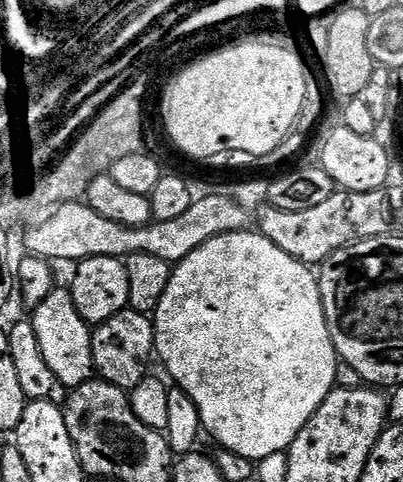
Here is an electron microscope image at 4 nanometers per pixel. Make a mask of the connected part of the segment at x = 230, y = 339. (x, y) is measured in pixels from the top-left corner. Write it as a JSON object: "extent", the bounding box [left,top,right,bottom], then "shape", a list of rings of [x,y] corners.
{"extent":[154,230,338,462],"shape":[[[256,230],[231,232],[210,238],[198,250],[194,250],[187,258],[181,260],[172,269],[170,286],[166,286],[166,294],[162,294],[162,302],[158,302],[154,313],[154,327],[156,330],[155,355],[160,356],[166,371],[172,375],[171,383],[181,388],[190,398],[194,398],[194,406],[198,406],[200,423],[203,431],[208,432],[220,443],[219,447],[225,452],[242,454],[242,458],[259,462],[275,452],[283,453],[294,442],[294,438],[310,422],[314,410],[322,406],[322,402],[329,396],[332,389],[337,387],[336,368],[338,357],[332,335],[326,322],[326,314],[322,306],[320,281],[317,273],[309,265],[302,263],[298,258],[290,258],[286,250],[278,250],[270,238],[260,235]]]}

